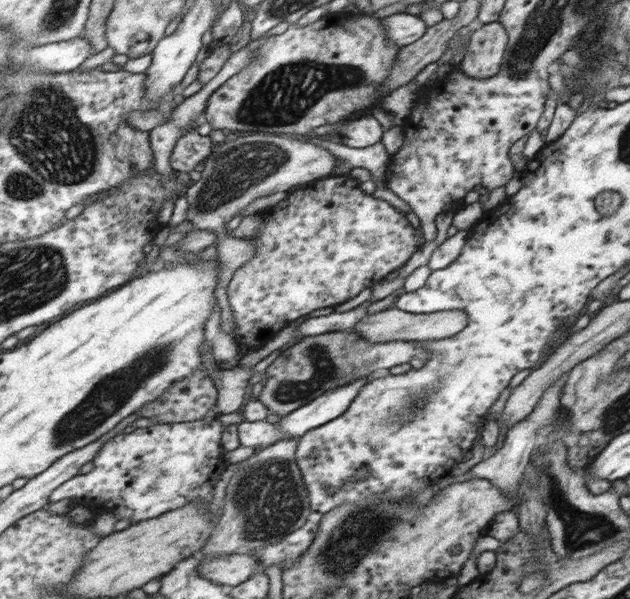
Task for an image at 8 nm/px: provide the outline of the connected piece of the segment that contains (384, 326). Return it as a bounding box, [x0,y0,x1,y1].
[350,306,468,342]

